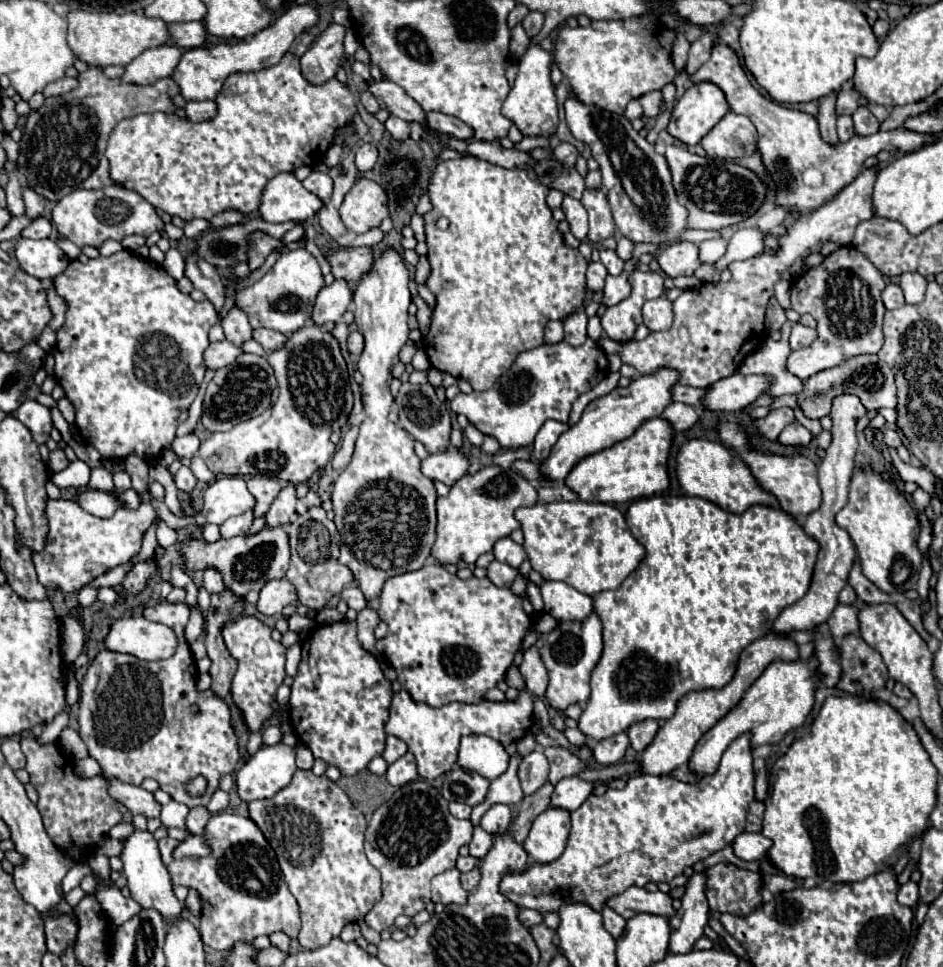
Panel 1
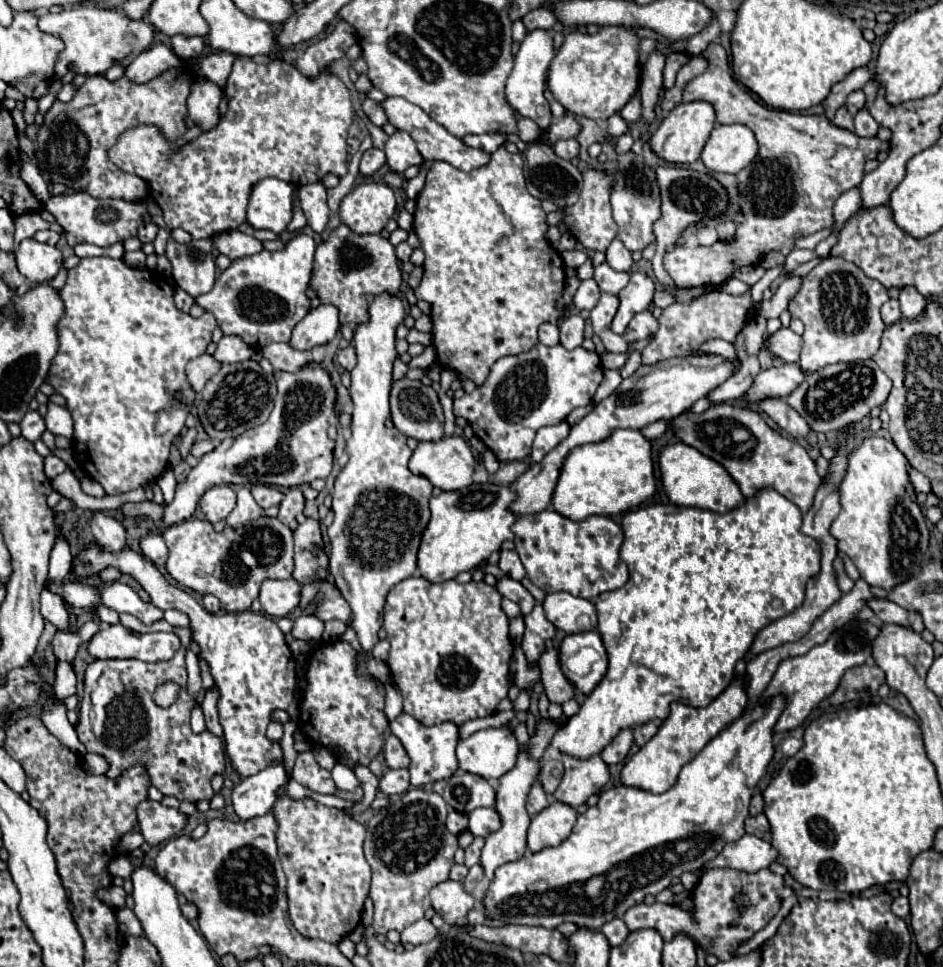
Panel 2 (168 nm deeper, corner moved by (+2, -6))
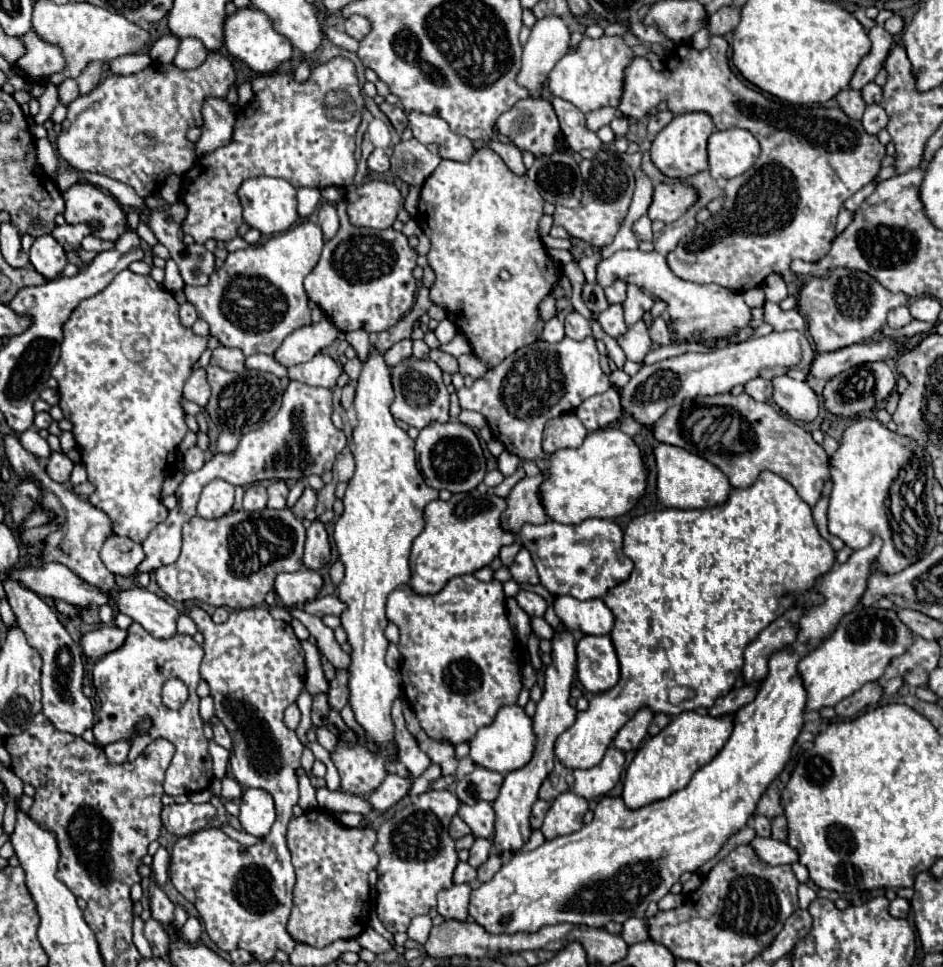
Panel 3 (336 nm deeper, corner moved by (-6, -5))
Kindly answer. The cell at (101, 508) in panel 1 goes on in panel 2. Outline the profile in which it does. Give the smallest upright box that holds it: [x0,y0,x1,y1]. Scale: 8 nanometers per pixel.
[89,512,127,552]

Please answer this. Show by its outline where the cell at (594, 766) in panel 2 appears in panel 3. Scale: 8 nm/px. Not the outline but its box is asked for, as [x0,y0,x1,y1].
[573,745,625,799]

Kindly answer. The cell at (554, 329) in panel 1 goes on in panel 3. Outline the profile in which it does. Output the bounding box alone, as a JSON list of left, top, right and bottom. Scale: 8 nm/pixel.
[541,317,565,343]

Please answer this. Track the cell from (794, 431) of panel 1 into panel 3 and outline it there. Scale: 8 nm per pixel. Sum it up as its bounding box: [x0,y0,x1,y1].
[773,377,819,421]

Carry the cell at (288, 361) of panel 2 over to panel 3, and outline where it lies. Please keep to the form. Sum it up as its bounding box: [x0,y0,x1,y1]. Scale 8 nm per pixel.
[289,353,343,389]

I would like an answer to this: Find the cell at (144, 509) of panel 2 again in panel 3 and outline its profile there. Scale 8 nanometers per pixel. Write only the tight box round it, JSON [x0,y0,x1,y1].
[51,269,209,543]

